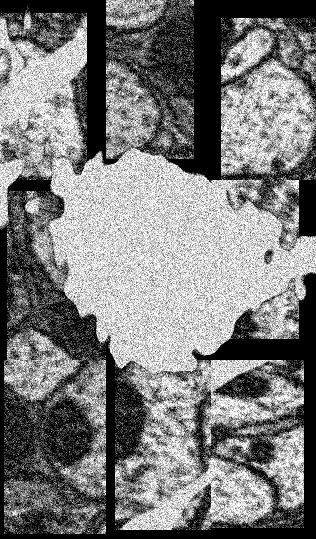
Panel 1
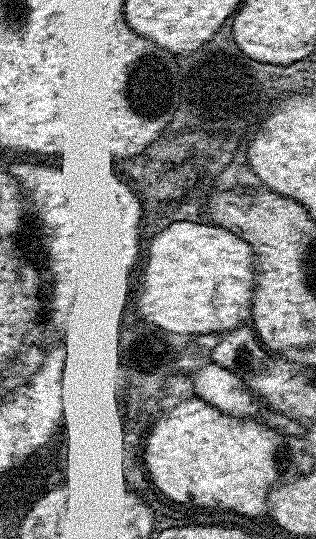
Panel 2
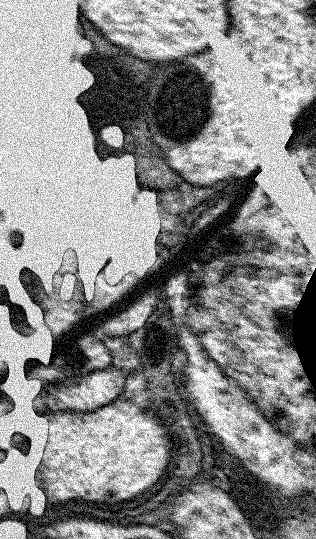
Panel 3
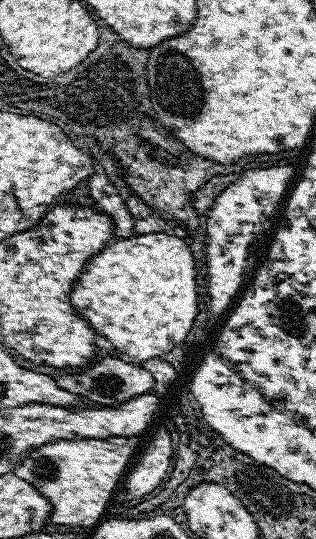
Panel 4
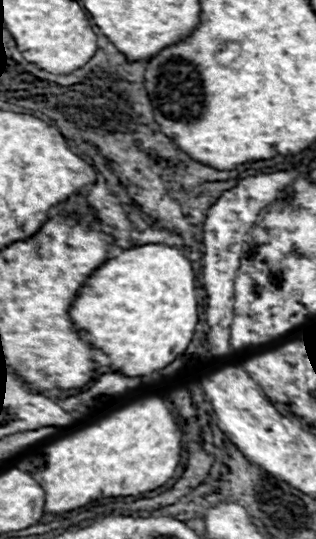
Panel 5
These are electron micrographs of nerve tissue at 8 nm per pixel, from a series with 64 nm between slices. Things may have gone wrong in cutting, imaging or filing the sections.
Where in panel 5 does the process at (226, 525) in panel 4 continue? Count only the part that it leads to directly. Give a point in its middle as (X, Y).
(229, 525)

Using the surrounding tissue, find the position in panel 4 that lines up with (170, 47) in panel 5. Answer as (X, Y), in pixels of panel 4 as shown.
(167, 37)

